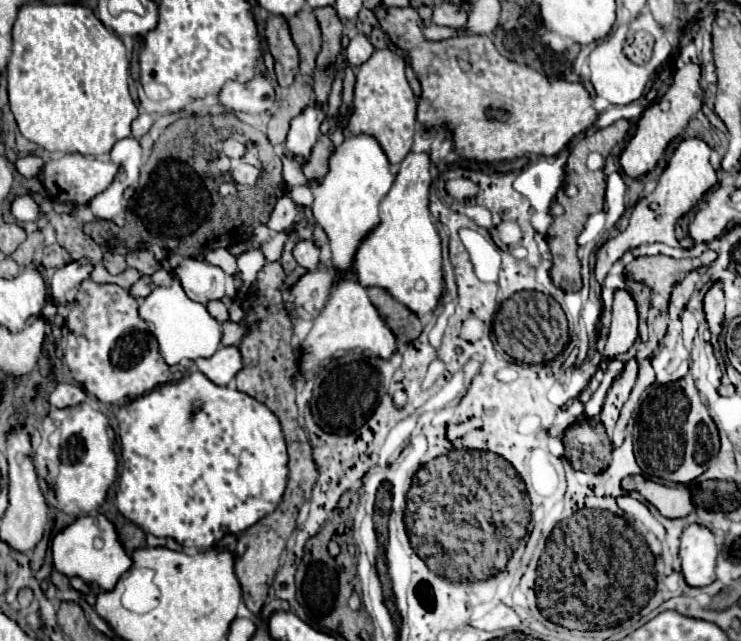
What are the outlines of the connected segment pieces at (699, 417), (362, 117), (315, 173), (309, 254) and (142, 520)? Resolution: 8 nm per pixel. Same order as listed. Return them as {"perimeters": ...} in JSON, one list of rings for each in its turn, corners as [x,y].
{"perimeters":[[[[690,373],[680,381],[654,385],[644,393],[640,413],[636,417],[636,431],[636,463],[644,477],[656,481],[690,483],[708,469],[708,461],[720,449],[718,427],[712,421],[706,403],[702,403]]],[[[376,49],[374,55],[360,65],[354,85],[354,103],[346,129],[352,135],[376,137],[384,149],[388,163],[398,165],[412,149],[416,125],[416,97],[406,79],[406,63],[392,49]]],[[[320,135],[318,143],[312,149],[312,155],[308,159],[308,163],[302,167],[304,175],[310,181],[318,181],[328,173],[328,157],[334,153],[334,143],[328,135]]],[[[300,241],[294,247],[294,259],[308,271],[316,269],[320,265],[320,249],[312,245],[312,241]]],[[[194,371],[180,381],[160,385],[160,387],[152,389],[152,393],[146,393],[144,397],[138,397],[138,399],[122,405],[116,419],[118,419],[118,429],[120,429],[118,433],[120,433],[120,443],[122,443],[122,473],[118,479],[116,507],[132,523],[140,525],[142,529],[150,531],[156,537],[170,537],[182,547],[210,549],[224,535],[242,533],[244,529],[248,529],[250,525],[260,521],[264,515],[272,513],[272,509],[276,509],[276,505],[280,503],[280,499],[284,495],[286,477],[288,477],[288,455],[286,455],[284,433],[282,433],[278,417],[264,403],[256,401],[254,397],[240,393],[238,389],[232,389],[232,387],[220,387],[220,385],[208,381],[208,377],[204,377],[204,373],[200,373],[200,371]]]]}

